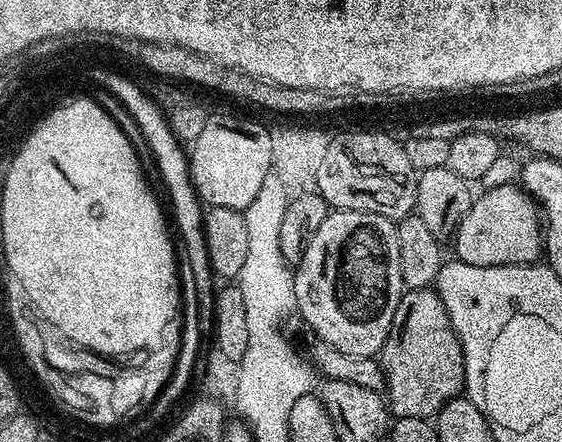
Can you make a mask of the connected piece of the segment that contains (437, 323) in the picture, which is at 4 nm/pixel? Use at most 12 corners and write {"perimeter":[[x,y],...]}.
{"perimeter":[[436,288],[402,292],[379,354],[394,418],[462,396],[465,356]]}

